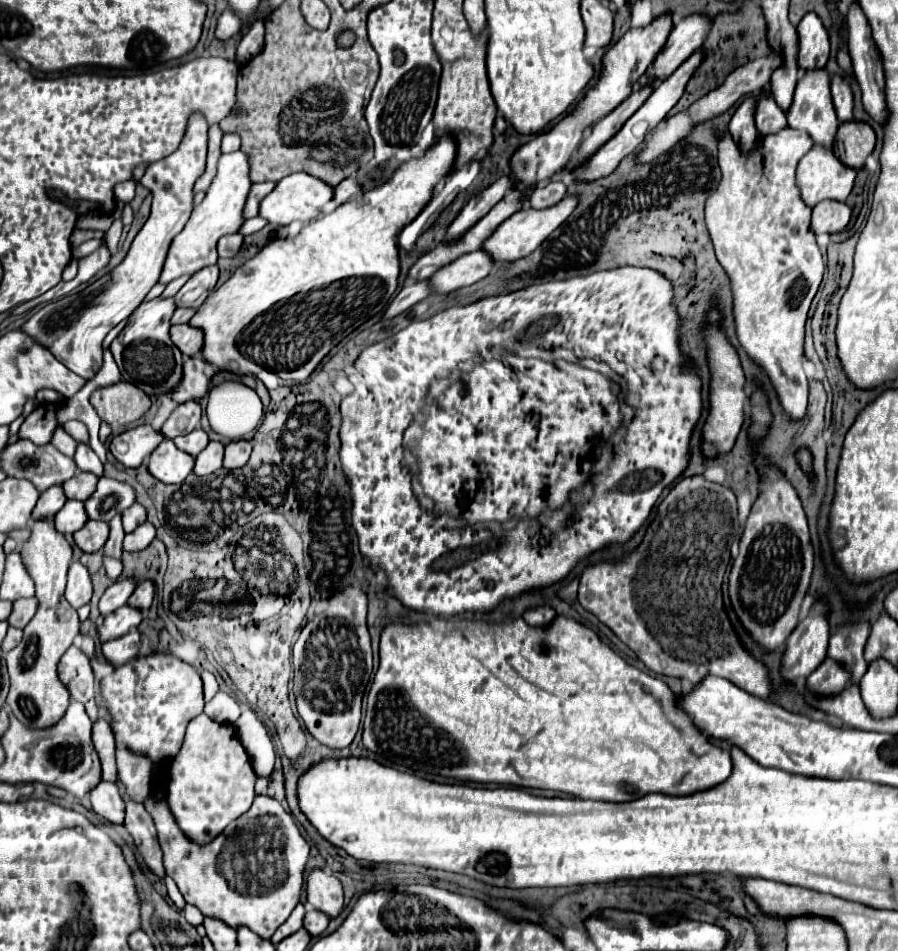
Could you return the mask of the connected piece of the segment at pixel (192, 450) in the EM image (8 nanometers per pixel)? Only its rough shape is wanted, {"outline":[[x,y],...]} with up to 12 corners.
{"outline":[[203,429],[175,437],[177,449],[199,455],[209,439]]}

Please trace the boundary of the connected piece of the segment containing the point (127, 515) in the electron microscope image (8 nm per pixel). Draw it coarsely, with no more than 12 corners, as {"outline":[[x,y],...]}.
{"outline":[[131,505],[123,513],[125,531],[133,531],[147,519],[145,507]]}

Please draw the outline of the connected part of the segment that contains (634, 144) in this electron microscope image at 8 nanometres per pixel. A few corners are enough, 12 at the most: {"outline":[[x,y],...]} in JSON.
{"outline":[[695,51],[599,153],[579,179],[611,173],[681,99],[703,61]]}

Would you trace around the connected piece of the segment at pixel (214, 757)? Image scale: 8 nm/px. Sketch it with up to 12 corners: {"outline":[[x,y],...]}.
{"outline":[[201,713],[167,805],[207,845],[249,811],[257,775],[233,725]]}

